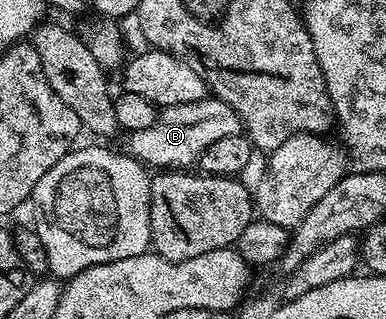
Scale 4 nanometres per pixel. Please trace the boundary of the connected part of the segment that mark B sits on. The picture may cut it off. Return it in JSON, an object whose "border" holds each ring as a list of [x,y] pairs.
{"border":[[[207,95],[195,103],[179,103],[164,106],[158,112],[155,123],[147,131],[125,133],[124,152],[146,167],[157,171],[185,171],[196,166],[199,155],[218,139],[241,133],[243,129],[239,115],[218,97]]]}

